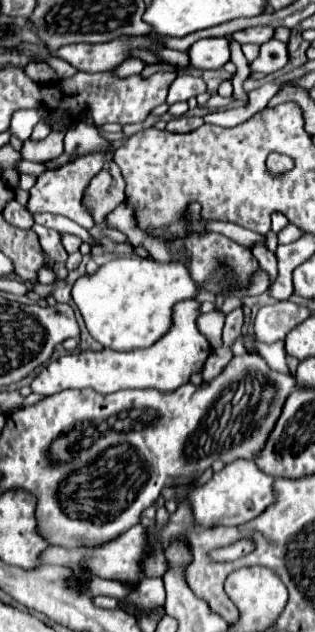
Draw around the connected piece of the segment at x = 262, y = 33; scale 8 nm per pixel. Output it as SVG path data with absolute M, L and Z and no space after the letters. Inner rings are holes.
M253 26L253 28L245 28L233 34L233 38L239 44L247 44L247 42L255 42L255 44L263 44L269 38L273 38L273 28L269 26Z

